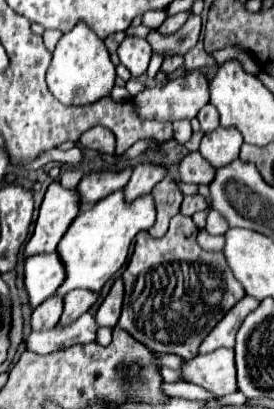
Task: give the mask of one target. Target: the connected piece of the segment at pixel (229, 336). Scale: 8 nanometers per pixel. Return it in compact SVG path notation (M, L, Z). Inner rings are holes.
M244 296L244 300L240 300L212 330L212 334L208 334L208 338L202 342L200 346L200 354L208 354L214 352L216 348L234 348L234 338L236 332L240 328L240 324L244 322L244 318L258 308L258 302L254 298Z

